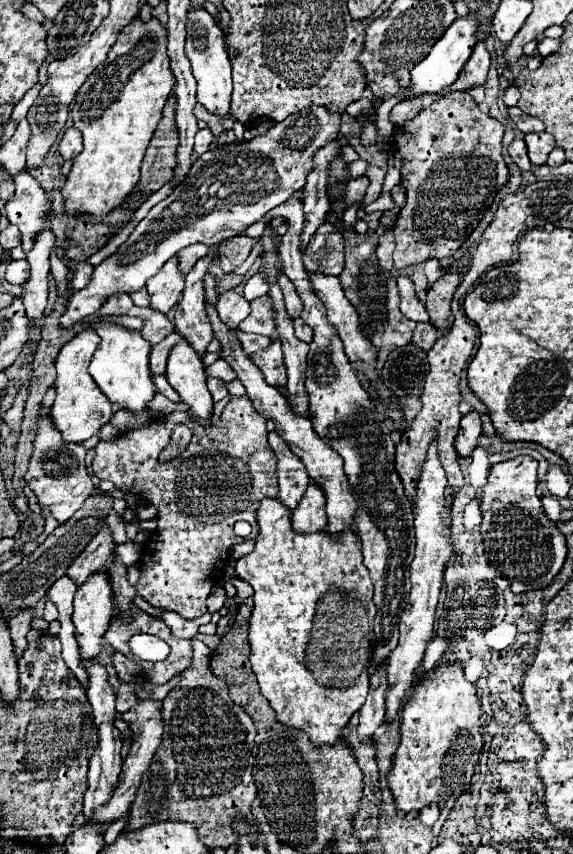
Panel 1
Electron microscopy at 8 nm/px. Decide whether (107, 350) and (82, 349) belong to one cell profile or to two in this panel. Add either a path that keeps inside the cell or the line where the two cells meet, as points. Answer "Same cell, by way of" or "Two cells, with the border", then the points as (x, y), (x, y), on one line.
Two cells, with the border (92, 327), (99, 335), (99, 345), (96, 351), (94, 351), (89, 366), (89, 374), (100, 390)

